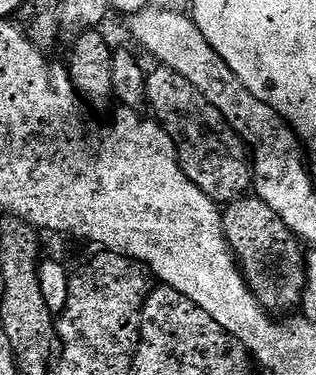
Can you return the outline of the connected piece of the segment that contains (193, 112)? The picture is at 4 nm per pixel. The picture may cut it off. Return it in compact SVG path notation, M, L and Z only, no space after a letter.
M163 65L156 69L150 69L145 79L147 106L153 109L152 117L171 136L183 172L212 202L236 202L253 181L251 155L244 140L187 76L179 76L179 72Z

